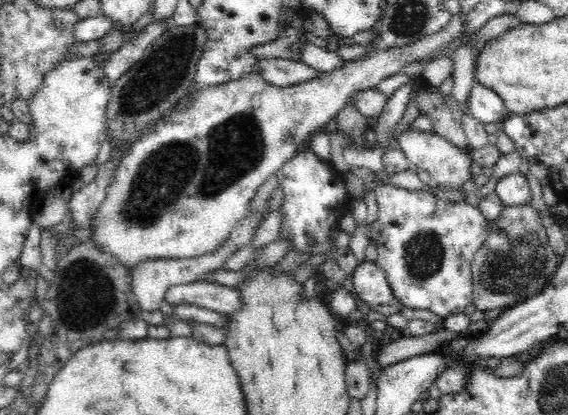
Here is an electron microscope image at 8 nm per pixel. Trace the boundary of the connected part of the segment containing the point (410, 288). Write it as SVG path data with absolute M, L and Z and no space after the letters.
M383 182L375 188L374 192L375 197L377 197L378 214L377 219L372 222L371 242L376 244L379 253L376 264L385 271L388 283L392 288L396 300L401 302L401 304L407 308L415 308L415 310L430 310L433 314L440 316L441 319L444 319L450 314L459 314L460 312L463 312L465 306L473 300L472 272L470 265L474 260L475 254L480 250L483 242L487 240L487 230L489 230L490 220L483 216L479 207L474 207L469 203L455 204L439 200L439 198L435 198L435 196L431 195L427 188L410 192L409 190L403 190L403 188L391 186Z

